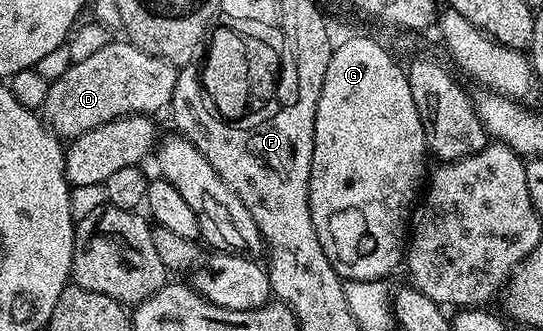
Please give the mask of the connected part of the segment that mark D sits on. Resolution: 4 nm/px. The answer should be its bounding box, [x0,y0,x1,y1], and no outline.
[40,41,180,141]

